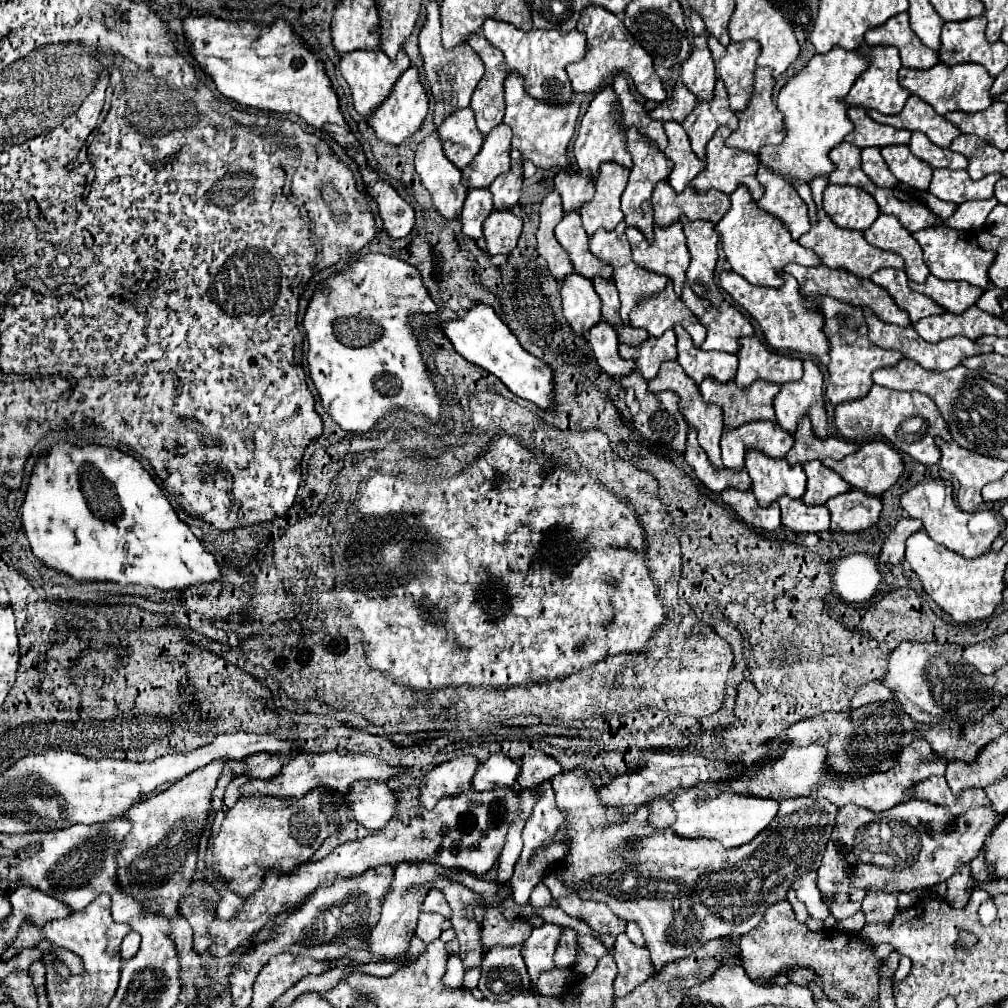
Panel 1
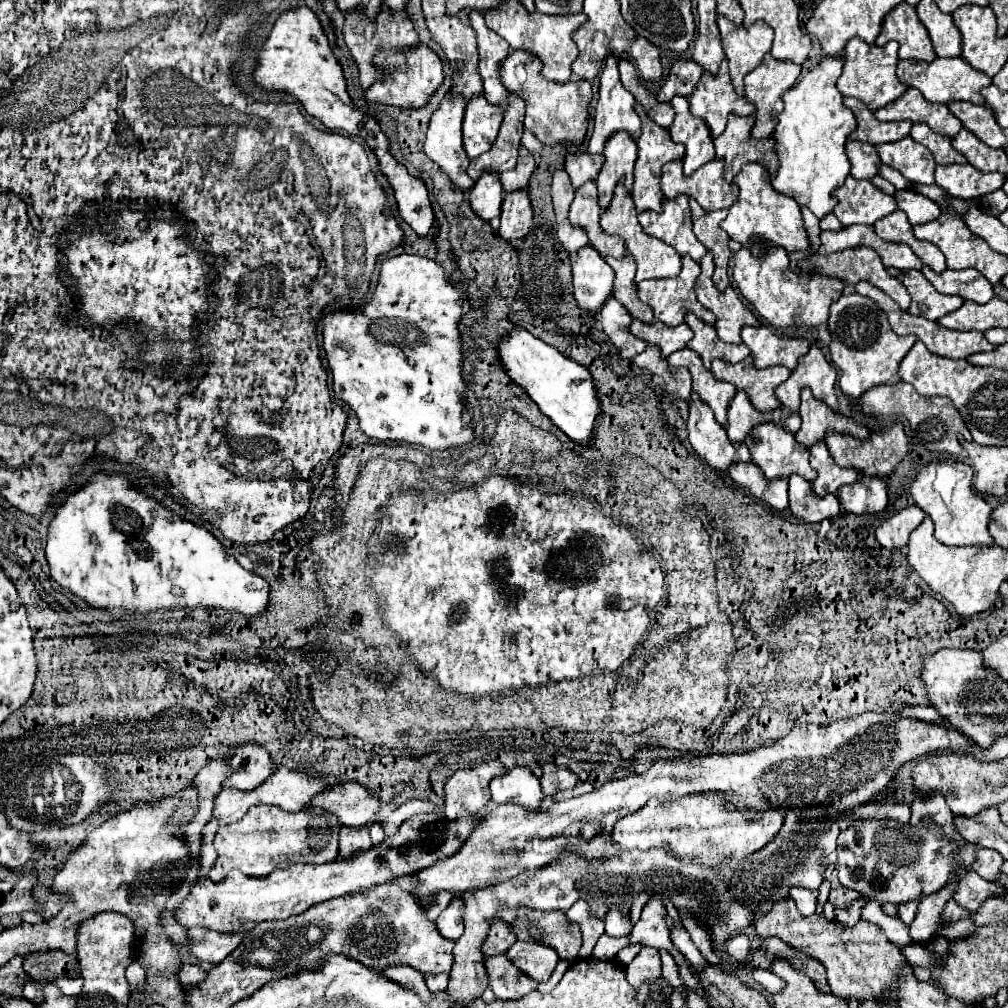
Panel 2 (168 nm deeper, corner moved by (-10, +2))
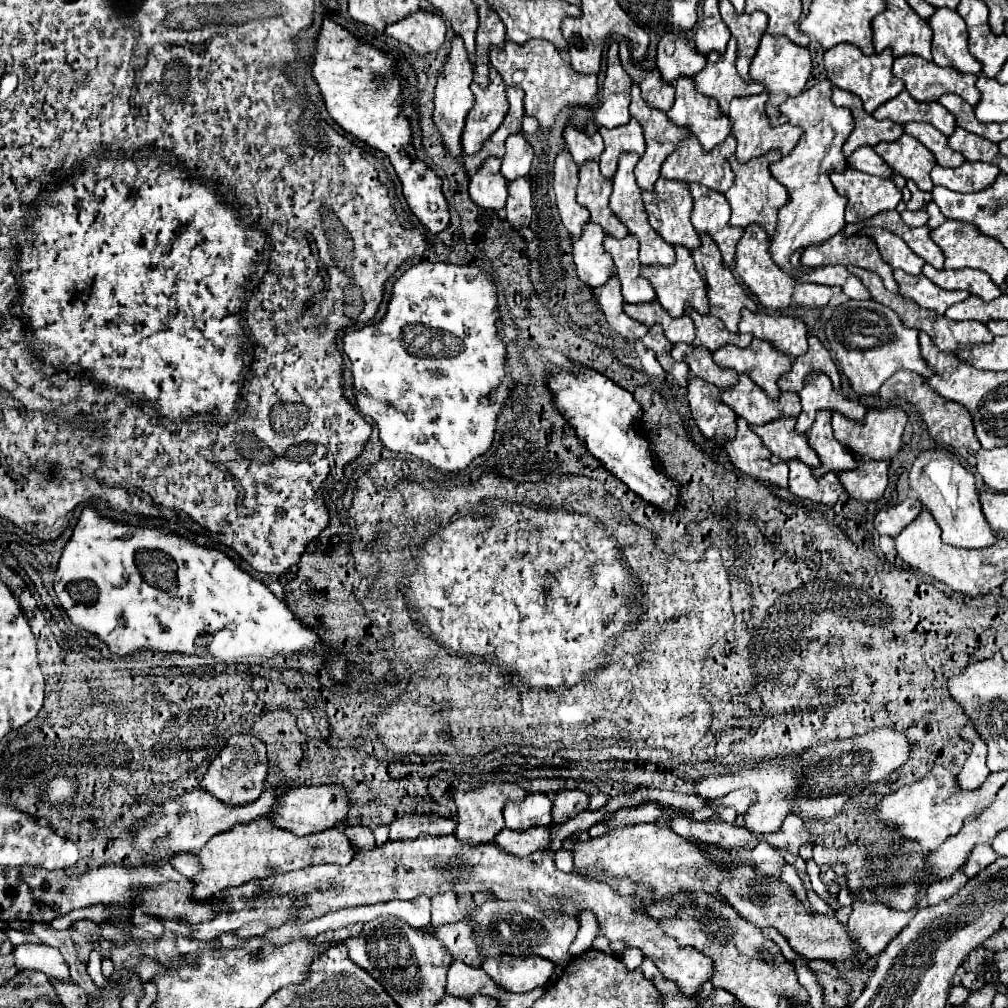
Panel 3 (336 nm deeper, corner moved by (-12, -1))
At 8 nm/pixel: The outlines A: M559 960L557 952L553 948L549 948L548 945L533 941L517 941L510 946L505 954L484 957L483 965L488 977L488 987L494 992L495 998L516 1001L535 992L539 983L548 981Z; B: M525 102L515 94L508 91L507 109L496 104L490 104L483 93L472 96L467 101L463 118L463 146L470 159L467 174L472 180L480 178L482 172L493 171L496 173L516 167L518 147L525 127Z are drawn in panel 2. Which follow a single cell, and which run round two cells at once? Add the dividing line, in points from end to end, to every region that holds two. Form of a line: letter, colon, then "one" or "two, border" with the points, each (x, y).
A: two, border (504, 955), (521, 970), (538, 983)
B: two, border (504, 110), (499, 130), (491, 146), (470, 160)

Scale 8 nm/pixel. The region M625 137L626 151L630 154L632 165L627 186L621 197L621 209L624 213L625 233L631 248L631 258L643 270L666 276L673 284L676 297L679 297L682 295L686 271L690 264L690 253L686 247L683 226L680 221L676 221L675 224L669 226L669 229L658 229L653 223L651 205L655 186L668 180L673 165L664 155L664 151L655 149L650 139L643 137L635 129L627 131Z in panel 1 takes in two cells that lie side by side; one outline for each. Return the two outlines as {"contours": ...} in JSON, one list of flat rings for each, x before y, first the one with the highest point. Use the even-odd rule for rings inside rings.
{"contours":[[[635,129,627,131,625,137,626,151,630,154,632,165,629,179,627,179,627,186,621,197,624,222,626,227,634,227,634,229,640,230,648,243,654,243,655,225,653,223,653,207,651,205,652,194,658,183,668,180,668,176,672,173,673,165,664,155,664,151,655,149,651,145,650,139,643,137]],[[676,221,675,224,669,226,669,229,658,229,658,227,655,227,654,243,648,243,642,232,634,229,634,227,626,227,625,233,630,244,633,262,641,266,643,270,666,276,673,284,676,297,681,296,685,285,686,271,690,264,690,253,688,253,686,247,686,237,681,222]]]}

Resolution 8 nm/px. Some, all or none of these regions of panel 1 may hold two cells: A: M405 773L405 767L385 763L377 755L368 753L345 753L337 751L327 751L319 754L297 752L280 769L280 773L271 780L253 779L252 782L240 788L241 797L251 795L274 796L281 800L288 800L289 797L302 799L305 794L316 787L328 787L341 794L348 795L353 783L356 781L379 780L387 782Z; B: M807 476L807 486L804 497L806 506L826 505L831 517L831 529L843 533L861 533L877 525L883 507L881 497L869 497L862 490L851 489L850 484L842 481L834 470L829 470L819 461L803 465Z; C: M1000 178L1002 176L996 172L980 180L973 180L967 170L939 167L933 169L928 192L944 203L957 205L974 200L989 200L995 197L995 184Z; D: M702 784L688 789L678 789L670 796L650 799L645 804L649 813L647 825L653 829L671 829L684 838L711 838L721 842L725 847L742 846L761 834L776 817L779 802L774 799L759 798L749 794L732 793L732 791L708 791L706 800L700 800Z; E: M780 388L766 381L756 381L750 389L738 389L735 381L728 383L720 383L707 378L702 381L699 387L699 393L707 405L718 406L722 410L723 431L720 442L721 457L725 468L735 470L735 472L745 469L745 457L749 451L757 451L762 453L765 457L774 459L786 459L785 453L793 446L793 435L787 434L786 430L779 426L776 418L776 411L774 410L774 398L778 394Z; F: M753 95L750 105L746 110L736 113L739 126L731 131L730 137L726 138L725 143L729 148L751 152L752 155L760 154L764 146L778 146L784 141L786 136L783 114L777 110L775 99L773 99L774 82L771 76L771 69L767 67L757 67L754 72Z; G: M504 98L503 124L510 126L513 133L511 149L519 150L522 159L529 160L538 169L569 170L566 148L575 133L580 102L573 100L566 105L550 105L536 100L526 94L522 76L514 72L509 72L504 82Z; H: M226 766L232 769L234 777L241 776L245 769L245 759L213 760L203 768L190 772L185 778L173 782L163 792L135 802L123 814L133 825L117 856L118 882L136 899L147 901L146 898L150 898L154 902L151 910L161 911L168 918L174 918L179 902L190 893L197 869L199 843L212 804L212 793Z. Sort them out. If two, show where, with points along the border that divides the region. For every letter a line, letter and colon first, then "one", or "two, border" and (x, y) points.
A: one
B: two, border (850, 488), (844, 493), (834, 495), (826, 504)
C: one
D: two, border (670, 796), (671, 806), (675, 813), (671, 828)
E: two, border (778, 426), (768, 420), (756, 420), (724, 432)
F: one
G: one
H: one

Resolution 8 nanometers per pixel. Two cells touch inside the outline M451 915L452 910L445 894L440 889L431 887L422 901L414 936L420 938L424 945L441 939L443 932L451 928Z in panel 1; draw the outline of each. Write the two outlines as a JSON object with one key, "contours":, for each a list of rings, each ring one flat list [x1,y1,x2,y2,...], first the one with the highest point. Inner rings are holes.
{"contours":[[[429,889,421,904,421,912,438,913,444,918,449,919,452,915,452,910,448,901,446,901,445,894,440,889]],[[421,912,415,926,415,937,428,944,436,939,441,939,443,932,451,928,451,921,438,913]]]}

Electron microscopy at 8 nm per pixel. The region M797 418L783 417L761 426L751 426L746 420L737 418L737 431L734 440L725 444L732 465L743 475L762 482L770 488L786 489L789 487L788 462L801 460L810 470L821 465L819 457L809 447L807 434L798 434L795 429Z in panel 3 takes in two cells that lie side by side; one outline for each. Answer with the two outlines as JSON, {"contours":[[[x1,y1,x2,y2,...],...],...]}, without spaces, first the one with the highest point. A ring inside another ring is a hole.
{"contours":[[[783,417,761,426,751,426,770,453,770,463,787,463,801,460,810,470,821,465,819,457,809,447,807,434,798,434,795,429,797,418]],[[737,418,737,431,734,440,725,444,732,465,743,475,762,482,770,488,789,487,789,467,787,463,770,463,770,453,762,440,752,431,751,425]]]}

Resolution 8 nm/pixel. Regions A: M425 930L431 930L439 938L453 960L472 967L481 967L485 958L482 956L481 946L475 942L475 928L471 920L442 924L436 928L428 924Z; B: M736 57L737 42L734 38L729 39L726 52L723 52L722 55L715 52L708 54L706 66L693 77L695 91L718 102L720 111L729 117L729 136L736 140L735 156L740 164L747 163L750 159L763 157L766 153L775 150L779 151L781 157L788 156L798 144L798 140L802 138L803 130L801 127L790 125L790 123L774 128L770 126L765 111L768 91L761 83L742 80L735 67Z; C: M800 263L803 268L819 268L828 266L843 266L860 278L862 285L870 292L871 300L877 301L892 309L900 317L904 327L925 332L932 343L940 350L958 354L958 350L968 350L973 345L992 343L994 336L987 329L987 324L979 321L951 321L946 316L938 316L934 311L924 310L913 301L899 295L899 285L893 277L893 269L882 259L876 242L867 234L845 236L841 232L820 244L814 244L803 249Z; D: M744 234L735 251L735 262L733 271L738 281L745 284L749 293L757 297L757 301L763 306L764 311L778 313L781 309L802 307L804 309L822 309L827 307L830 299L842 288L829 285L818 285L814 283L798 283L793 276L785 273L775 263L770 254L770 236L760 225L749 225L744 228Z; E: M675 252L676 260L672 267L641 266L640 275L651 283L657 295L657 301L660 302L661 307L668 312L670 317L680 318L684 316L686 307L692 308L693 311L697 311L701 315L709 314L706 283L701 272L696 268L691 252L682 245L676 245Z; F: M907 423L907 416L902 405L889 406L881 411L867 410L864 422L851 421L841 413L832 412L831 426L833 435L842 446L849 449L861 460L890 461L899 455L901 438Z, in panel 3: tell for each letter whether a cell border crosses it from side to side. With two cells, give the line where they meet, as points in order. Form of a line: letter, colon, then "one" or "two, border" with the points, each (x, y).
A: one
B: two, border (765, 90), (756, 94), (736, 97), (729, 104), (727, 114)
C: two, border (846, 267), (853, 265), (875, 272), (887, 290), (898, 294)
D: one
E: one
F: one

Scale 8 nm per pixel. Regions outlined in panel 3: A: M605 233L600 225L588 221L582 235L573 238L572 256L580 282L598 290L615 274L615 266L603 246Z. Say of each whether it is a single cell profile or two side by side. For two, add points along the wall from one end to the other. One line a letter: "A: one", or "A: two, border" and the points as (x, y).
A: one

